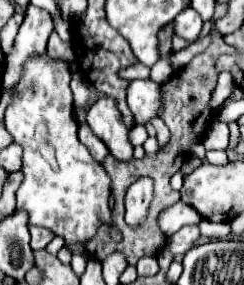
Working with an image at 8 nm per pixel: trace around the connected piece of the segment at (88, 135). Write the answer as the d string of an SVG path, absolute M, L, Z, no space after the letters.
M81 124L79 126L79 140L89 148L91 156L97 160L97 162L103 162L103 158L109 154L107 146L91 132L91 128L87 124Z

